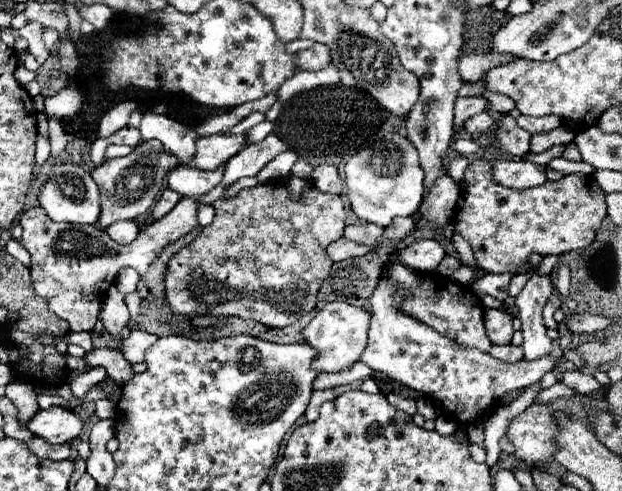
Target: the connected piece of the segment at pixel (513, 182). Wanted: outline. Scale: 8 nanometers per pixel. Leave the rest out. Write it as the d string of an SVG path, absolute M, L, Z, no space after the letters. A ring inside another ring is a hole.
M503 160L493 164L493 176L499 184L509 188L531 188L545 184L547 166L539 166L527 160Z

